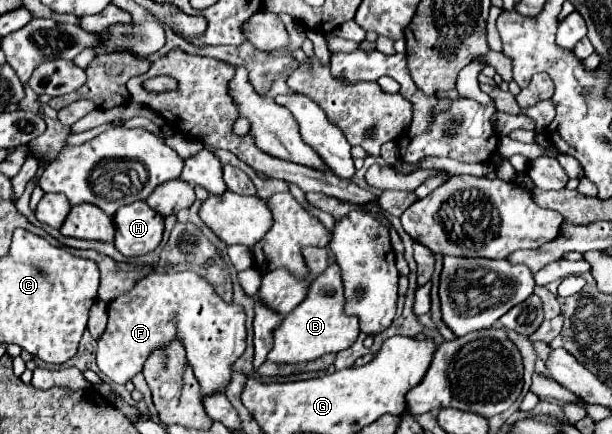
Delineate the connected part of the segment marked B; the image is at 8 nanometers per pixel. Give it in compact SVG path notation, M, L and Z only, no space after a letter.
M333 263L319 277L313 279L307 299L285 317L285 321L275 333L275 345L267 359L273 363L303 363L303 361L313 361L325 353L339 353L349 349L357 341L359 323L357 317L345 315L343 307L345 307L345 295L343 295L341 269L337 263Z

